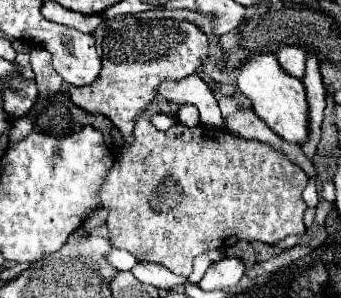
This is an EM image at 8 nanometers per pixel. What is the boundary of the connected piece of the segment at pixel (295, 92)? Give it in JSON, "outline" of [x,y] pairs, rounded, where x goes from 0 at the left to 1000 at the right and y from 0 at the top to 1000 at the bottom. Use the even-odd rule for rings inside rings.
{"outline":[[[798,174],[751,181],[716,201],[698,228],[698,302],[739,342],[745,376],[833,470],[886,483],[903,456],[903,349],[891,282],[827,235],[815,195]]]}

